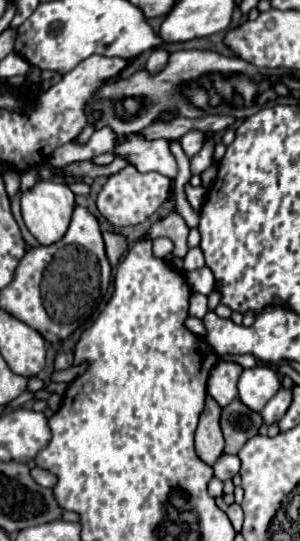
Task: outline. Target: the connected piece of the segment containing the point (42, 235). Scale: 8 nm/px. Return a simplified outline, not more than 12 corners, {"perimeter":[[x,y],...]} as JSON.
{"perimeter":[[37,182],[21,196],[27,230],[39,244],[67,232],[75,196]]}

